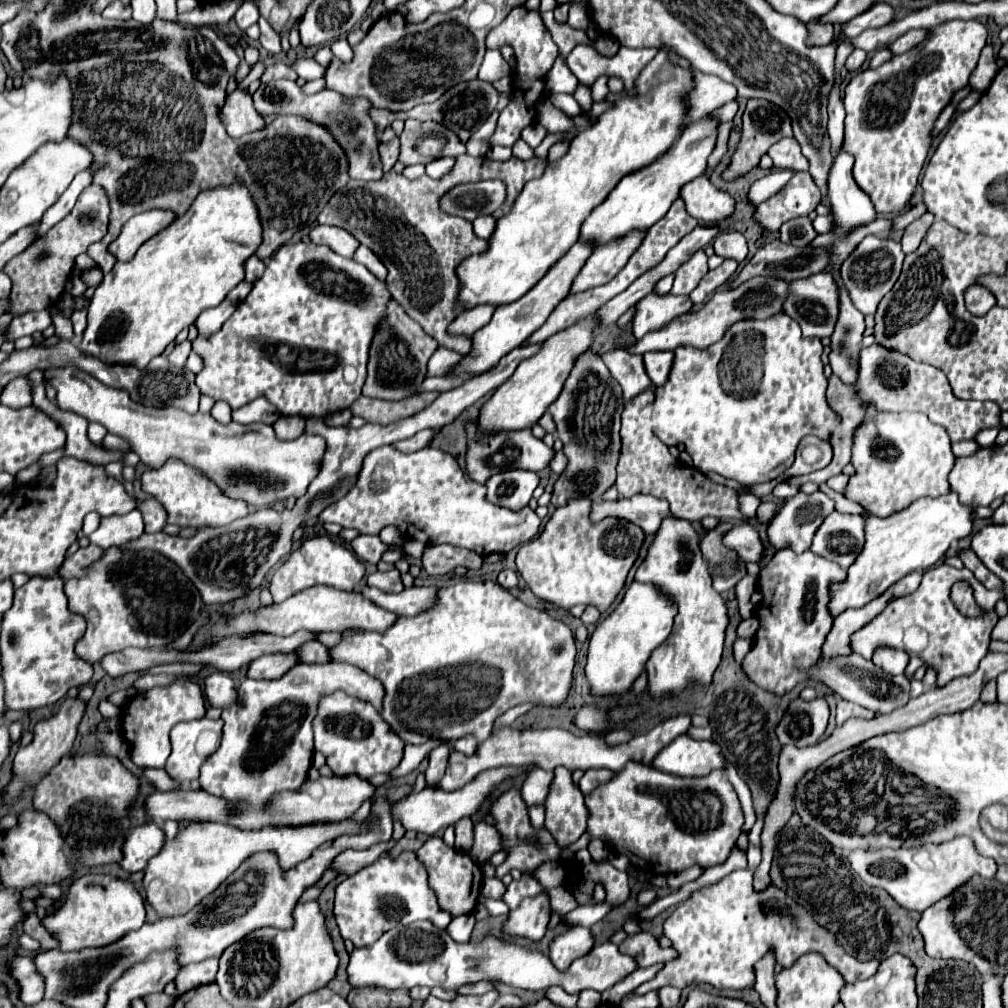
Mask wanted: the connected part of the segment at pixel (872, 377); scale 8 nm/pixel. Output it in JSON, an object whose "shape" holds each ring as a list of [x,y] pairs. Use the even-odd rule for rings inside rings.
{"shape":[[[871,345],[861,351],[857,391],[861,389],[863,401],[873,403],[879,411],[919,411],[925,413],[933,423],[947,429],[951,443],[973,439],[977,431],[987,427],[999,427],[1001,409],[991,401],[963,401],[951,393],[947,377],[931,367],[909,359],[903,353],[889,351],[881,345]]]}

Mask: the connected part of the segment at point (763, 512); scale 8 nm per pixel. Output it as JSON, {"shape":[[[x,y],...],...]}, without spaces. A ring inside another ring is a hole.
{"shape":[[[761,502],[757,509],[756,519],[759,523],[766,523],[769,521],[777,512],[778,506],[773,502]]]}

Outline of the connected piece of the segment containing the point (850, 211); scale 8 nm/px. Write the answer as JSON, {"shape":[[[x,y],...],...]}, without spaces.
{"shape":[[[839,151],[829,173],[829,201],[837,221],[837,233],[815,237],[809,247],[821,247],[825,243],[831,243],[831,239],[837,239],[837,235],[843,235],[845,231],[851,231],[853,227],[871,223],[875,219],[873,203],[853,181],[851,169],[853,155]]]}

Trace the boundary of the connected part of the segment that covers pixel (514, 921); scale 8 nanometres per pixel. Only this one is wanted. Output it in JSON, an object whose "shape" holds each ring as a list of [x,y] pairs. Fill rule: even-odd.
{"shape":[[[541,891],[541,895],[523,899],[519,903],[519,907],[509,913],[509,919],[503,929],[509,935],[519,935],[519,937],[539,941],[545,935],[549,915],[551,915],[549,895],[545,891]]]}

